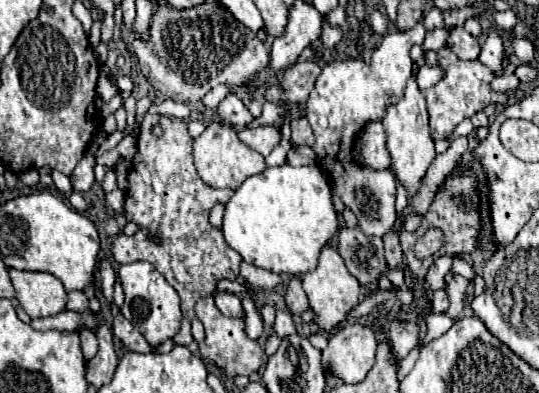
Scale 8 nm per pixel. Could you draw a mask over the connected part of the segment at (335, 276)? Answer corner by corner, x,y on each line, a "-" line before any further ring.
329,244
321,250
319,266
313,272
307,272
303,276
303,290
309,298
309,306
313,312
317,312
317,326
325,332
331,332
339,322
345,318
345,314
359,304
359,282
357,278
345,268
345,260
341,260
341,254
331,248

